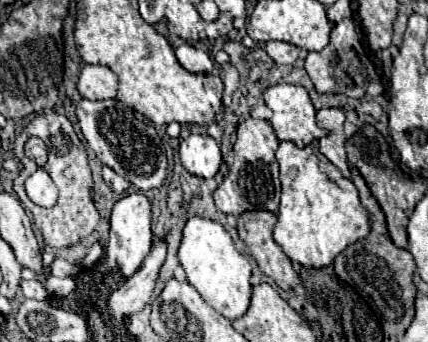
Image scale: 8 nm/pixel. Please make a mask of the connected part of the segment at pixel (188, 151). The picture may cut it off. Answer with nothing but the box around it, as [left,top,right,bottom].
[179,135,221,179]

